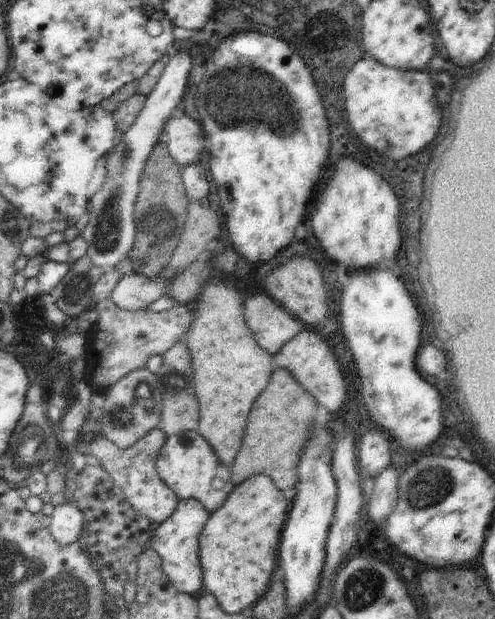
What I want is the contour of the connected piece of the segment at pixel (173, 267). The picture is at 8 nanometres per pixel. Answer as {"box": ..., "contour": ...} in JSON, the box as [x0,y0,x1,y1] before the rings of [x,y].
{"box":[160,201,220,281],"contour":[[[202,201],[191,202],[187,206],[187,220],[178,245],[160,276],[171,281],[184,271],[206,250],[206,245],[218,237],[220,229],[220,219],[208,205],[204,205]]]}

